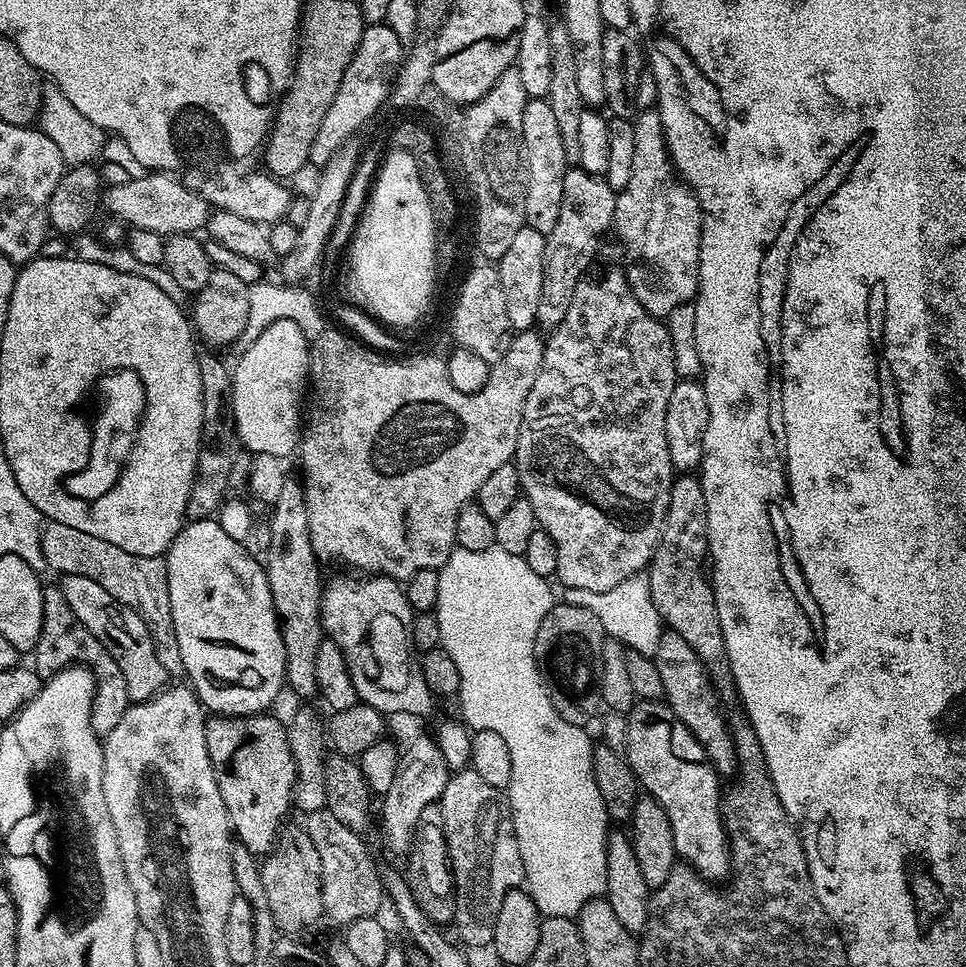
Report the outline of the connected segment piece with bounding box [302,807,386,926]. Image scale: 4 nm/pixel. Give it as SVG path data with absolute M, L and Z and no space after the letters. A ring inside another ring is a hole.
M327 807L318 809L317 812L307 813L306 822L303 821L302 827L305 832L310 834L310 842L314 842L318 850L318 858L322 858L322 902L324 903L324 916L332 919L339 926L353 924L358 918L376 916L379 913L380 903L385 903L386 888L380 884L380 876L376 873L376 866L364 846L361 833L350 830L350 826L342 826L334 814L328 812Z

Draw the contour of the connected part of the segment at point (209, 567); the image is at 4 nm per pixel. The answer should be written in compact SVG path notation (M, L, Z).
M219 519L210 520L188 520L179 534L174 538L174 542L166 553L166 563L168 566L168 593L170 594L170 610L172 611L172 621L174 622L174 634L178 638L178 650L182 650L183 675L188 676L187 683L193 692L200 699L209 713L217 716L235 716L243 718L246 716L259 716L267 713L268 708L280 696L280 691L285 691L286 681L286 646L282 646L282 634L280 633L280 620L276 617L274 610L274 598L270 598L270 586L264 573L263 563L256 560L244 549L245 545L241 541L230 538L226 530L222 530Z

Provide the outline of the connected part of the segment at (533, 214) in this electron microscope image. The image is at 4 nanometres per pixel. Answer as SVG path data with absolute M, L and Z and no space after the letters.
M532 98L522 110L522 168L526 173L525 225L547 234L558 222L558 210L562 210L562 186L569 170L566 146L562 146L562 134L550 110L547 99Z

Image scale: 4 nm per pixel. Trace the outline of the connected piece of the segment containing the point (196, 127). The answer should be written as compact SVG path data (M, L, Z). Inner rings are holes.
M181 115L179 119L175 121L174 124L174 132L175 135L178 137L178 156L179 159L182 161L182 168L184 164L184 173L182 173L182 179L186 187L190 190L194 190L194 194L198 194L200 197L206 201L206 203L211 206L213 209L216 210L230 210L230 214L242 214L242 218L246 218L247 220L253 220L254 222L258 222L259 224L265 226L271 226L276 223L278 220L285 219L287 214L288 207L290 206L292 200L294 199L293 193L288 193L288 188L286 185L287 183L281 182L277 177L269 174L267 171L259 170L260 172L243 172L242 169L239 168L236 163L233 162L231 159L224 160L224 156L226 157L226 148L225 145L222 143L222 132L219 127L211 119L205 118L203 115L200 116L184 116Z

